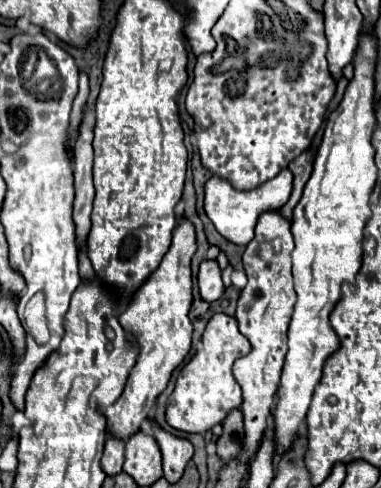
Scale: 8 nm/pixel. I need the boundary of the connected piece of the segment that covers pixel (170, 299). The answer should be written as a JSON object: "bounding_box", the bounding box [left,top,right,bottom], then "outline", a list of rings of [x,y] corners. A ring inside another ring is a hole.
{"bounding_box":[104,218,196,440],"outline":[[[180,218],[180,226],[174,230],[172,236],[172,246],[166,252],[164,260],[160,262],[158,270],[152,272],[152,276],[142,284],[142,288],[132,296],[132,300],[128,302],[126,310],[120,314],[120,324],[124,326],[124,330],[128,330],[128,336],[138,344],[138,358],[136,358],[136,366],[130,370],[130,376],[126,380],[126,386],[120,394],[120,398],[112,404],[104,408],[104,416],[108,422],[108,434],[116,434],[116,438],[124,438],[128,440],[132,434],[136,434],[142,426],[142,422],[150,416],[150,410],[156,402],[156,398],[164,392],[164,388],[168,386],[172,372],[184,362],[186,354],[192,348],[192,322],[188,318],[188,310],[192,304],[192,272],[190,272],[190,258],[196,252],[196,238],[194,238],[194,226]]]}

